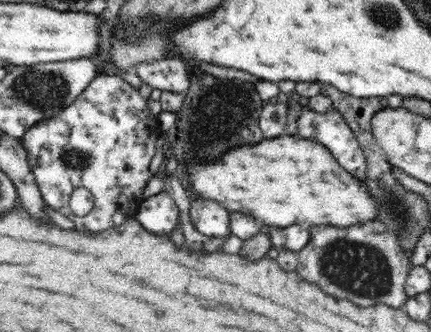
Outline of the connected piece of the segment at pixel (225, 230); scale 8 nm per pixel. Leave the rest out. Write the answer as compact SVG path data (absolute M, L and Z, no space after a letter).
M198 196L189 202L189 215L194 228L206 236L232 236L230 228L230 211L218 201Z

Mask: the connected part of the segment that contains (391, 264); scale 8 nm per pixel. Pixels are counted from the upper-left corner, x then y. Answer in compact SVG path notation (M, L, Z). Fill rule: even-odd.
M380 220L364 222L362 226L336 228L322 225L309 228L308 244L297 252L297 273L318 284L324 292L336 298L348 298L358 306L385 304L400 309L409 296L404 288L410 272L408 251L400 245L400 239Z

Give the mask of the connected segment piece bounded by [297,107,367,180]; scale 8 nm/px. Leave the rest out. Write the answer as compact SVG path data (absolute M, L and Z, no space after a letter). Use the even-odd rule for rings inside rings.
M303 107L297 117L297 136L323 144L342 168L356 179L367 176L367 162L360 141L342 115L333 107L325 113Z

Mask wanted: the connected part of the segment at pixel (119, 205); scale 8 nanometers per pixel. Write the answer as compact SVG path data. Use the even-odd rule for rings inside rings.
M99 74L88 86L63 111L28 128L22 143L45 204L72 220L77 230L102 232L134 218L152 176L150 162L156 154L160 130L158 118L148 109L147 100L118 75ZM78 188L86 188L94 196L94 205L85 216L77 216L70 209L70 196Z

